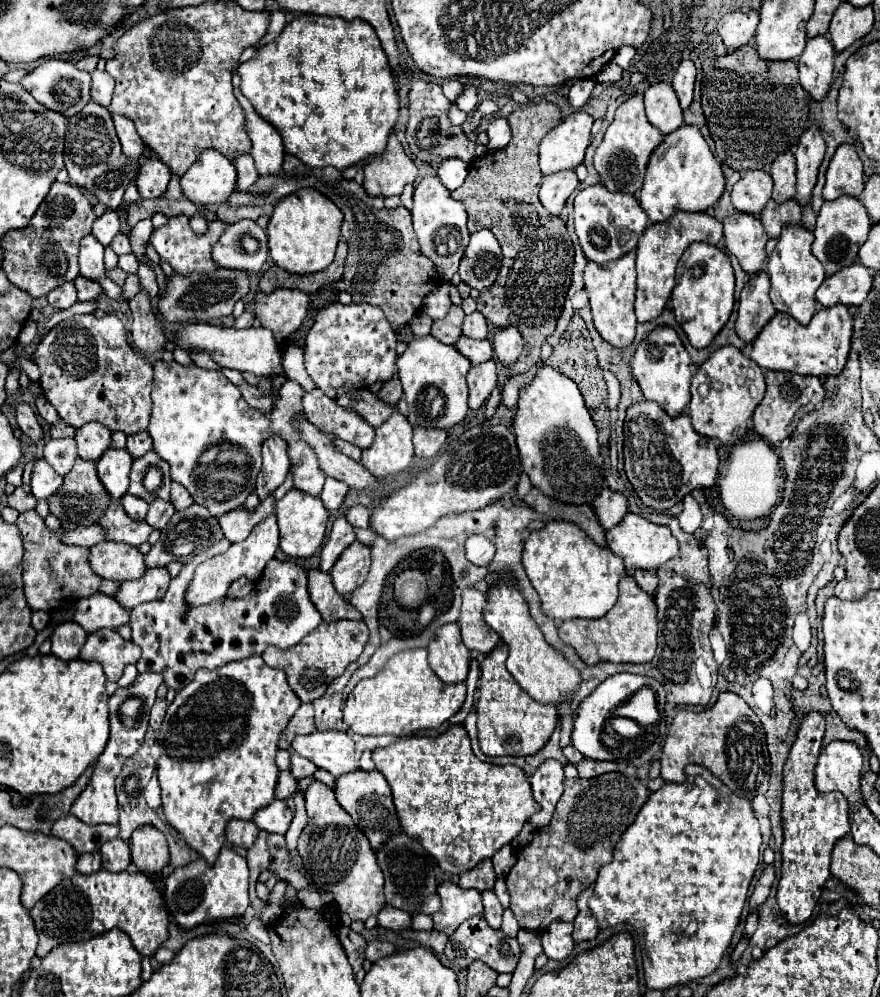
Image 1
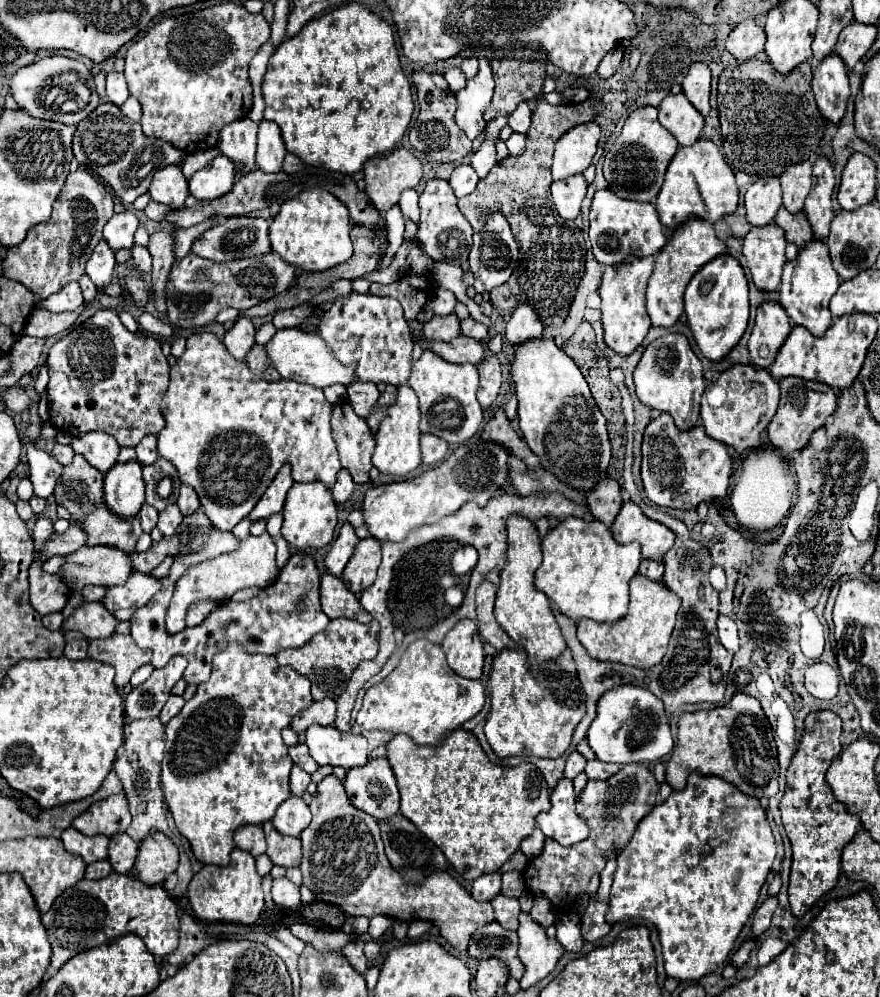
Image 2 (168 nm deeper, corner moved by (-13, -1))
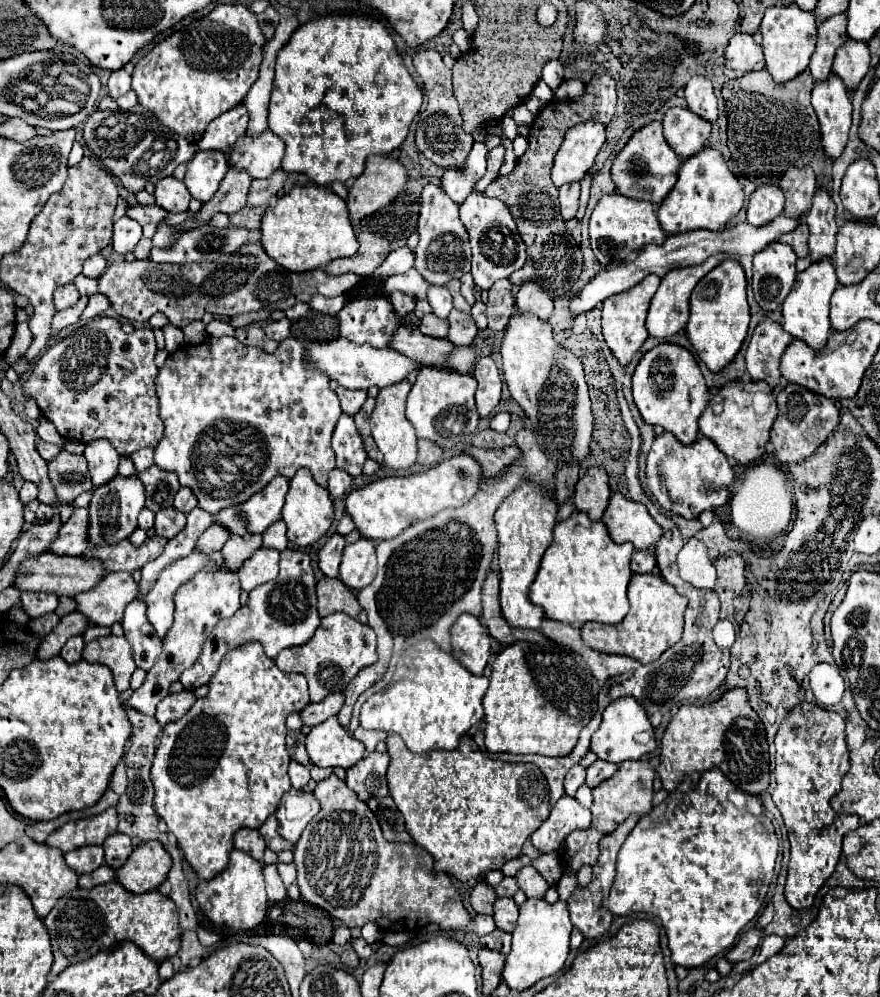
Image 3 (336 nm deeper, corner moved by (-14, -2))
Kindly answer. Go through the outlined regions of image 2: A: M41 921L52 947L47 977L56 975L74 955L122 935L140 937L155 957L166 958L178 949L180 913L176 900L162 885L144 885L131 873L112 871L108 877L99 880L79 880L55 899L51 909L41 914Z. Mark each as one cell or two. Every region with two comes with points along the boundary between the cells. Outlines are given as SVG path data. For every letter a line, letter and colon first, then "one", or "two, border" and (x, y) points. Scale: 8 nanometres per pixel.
A: one

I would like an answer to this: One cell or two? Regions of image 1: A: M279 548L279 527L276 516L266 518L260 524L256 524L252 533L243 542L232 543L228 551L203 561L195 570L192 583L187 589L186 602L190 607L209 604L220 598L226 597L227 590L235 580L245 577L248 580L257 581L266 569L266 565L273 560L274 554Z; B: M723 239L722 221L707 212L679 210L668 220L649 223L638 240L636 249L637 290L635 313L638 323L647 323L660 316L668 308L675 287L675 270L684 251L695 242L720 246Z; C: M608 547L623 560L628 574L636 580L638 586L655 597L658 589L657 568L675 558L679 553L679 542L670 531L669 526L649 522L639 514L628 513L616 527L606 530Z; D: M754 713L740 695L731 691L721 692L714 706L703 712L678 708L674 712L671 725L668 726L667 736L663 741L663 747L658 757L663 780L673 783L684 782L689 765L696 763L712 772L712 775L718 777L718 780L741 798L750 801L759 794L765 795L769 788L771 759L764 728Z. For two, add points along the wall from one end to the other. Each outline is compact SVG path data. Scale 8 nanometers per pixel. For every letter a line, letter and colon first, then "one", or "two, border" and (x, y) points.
A: one
B: one
C: two, border (656, 571), (639, 568), (630, 573)
D: one

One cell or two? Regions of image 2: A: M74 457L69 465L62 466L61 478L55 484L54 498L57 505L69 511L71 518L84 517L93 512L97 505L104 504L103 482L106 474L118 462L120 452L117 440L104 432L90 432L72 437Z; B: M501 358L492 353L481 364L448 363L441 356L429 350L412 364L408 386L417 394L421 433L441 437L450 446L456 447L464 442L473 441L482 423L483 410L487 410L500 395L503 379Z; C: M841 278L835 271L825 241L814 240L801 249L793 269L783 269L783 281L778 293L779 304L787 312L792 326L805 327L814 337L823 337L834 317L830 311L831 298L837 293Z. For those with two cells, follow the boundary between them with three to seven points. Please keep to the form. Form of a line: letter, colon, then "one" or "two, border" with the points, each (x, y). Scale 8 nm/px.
A: two, border (74, 454), (79, 453), (103, 474)
B: two, border (477, 366), (478, 387), (476, 400), (482, 410)
C: one

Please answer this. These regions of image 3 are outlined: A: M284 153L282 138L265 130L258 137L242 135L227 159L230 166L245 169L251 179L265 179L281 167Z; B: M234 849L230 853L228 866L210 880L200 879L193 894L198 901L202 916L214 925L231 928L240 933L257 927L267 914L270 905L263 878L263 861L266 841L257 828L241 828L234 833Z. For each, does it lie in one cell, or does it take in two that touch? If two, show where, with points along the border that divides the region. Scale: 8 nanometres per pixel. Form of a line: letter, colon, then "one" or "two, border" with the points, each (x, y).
A: one
B: two, border (234, 849), (241, 849), (262, 863)

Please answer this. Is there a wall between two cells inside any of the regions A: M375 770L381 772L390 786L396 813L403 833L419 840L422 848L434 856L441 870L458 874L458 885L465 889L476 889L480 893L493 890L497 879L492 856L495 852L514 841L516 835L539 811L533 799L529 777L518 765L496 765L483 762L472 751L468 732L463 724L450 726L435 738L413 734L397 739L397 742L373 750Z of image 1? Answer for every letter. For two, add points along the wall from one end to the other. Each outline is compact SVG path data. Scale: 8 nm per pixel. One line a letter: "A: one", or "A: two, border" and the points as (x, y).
A: two, border (490, 859), (481, 859), (459, 875)

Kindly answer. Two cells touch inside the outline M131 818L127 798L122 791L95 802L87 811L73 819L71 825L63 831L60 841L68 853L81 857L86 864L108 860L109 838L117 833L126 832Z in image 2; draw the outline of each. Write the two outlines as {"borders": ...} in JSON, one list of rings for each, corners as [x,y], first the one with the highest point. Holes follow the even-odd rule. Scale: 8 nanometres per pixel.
{"borders":[[[[122,791],[95,802],[87,811],[73,819],[70,826],[83,835],[105,835],[110,838],[117,833],[126,832],[131,818],[127,798]]],[[[69,826],[63,831],[60,841],[68,853],[81,857],[86,864],[108,860],[109,838],[105,835],[87,836]]]]}

